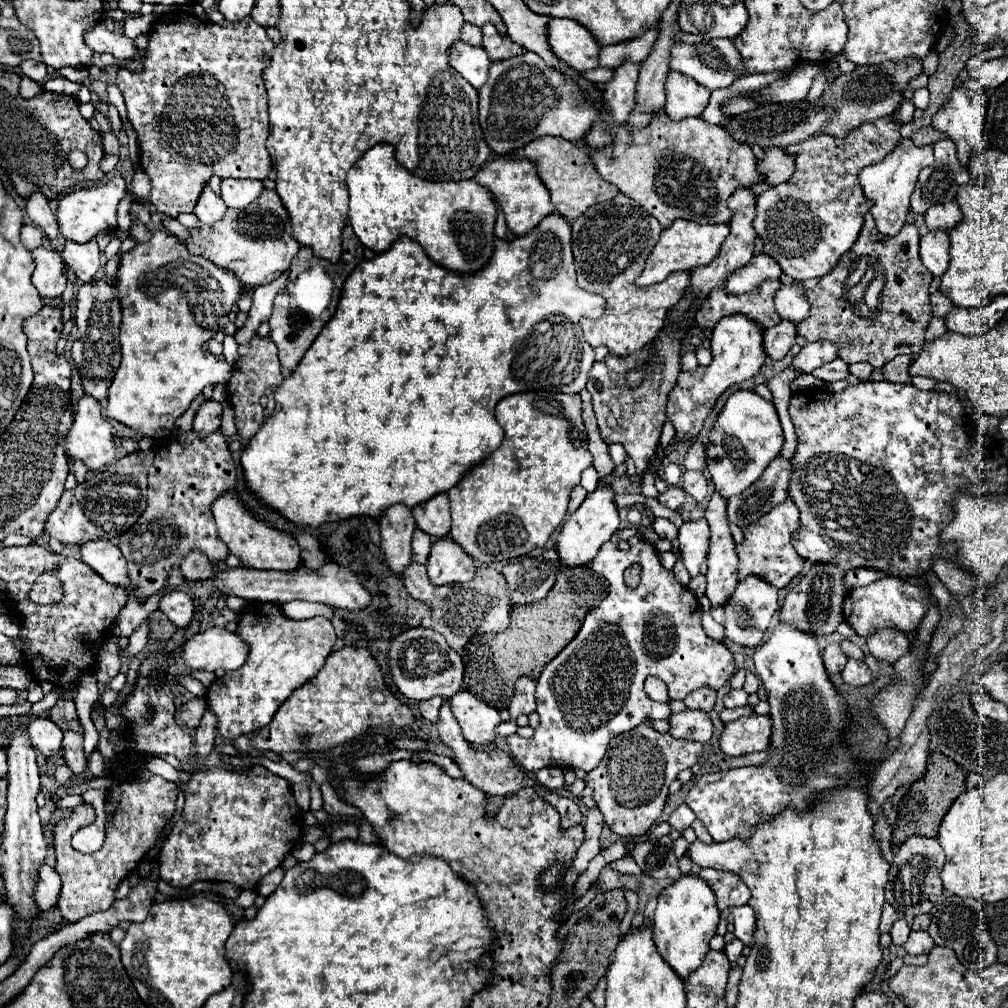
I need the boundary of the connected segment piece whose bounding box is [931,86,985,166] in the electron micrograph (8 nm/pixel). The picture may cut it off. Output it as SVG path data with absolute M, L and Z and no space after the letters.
M959 86L951 92L947 104L933 116L933 128L947 134L957 146L957 158L963 166L969 166L971 152L981 138L985 120L983 96L975 90Z

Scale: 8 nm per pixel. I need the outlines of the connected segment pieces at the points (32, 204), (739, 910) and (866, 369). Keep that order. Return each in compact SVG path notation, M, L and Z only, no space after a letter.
M33 192L25 200L25 210L27 210L29 218L47 234L47 238L55 238L59 234L55 212L51 210L49 200L41 192Z
M735 906L731 908L731 916L733 916L733 934L745 944L745 946L753 946L753 934L755 934L755 912L749 906Z
M853 364L853 366L849 366L849 372L853 376L857 376L859 380L869 380L869 376L873 372L873 366L871 364Z

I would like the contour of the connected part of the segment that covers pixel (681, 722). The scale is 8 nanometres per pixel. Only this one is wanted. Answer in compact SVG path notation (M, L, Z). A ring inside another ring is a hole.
M683 710L679 714L671 714L669 718L669 734L677 740L689 742L709 742L711 740L711 720L705 712Z

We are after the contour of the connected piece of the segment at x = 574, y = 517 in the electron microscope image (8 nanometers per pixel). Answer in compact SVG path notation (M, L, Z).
M599 486L593 494L589 494L585 498L585 502L563 524L563 530L559 532L559 538L555 544L555 550L559 554L559 562L563 566L577 568L577 566L591 564L593 558L597 556L601 544L605 544L613 536L613 532L617 532L619 514L617 514L617 508L613 504L613 496L615 496L615 492L611 490L611 486Z

